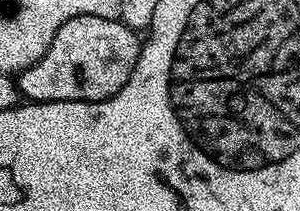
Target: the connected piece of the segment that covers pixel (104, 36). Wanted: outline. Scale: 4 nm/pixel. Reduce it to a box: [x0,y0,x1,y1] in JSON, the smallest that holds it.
[17,16,141,102]

